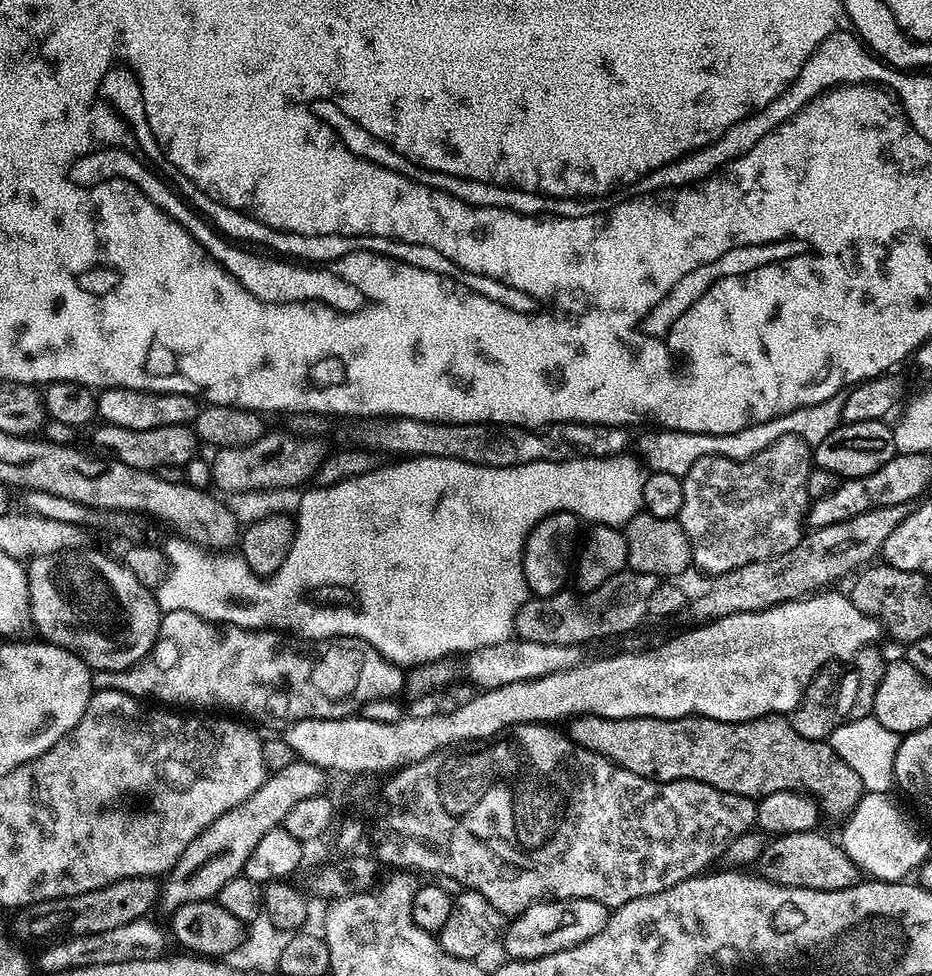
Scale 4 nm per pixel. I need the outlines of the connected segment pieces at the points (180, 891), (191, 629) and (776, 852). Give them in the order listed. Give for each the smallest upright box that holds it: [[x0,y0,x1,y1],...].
[[158,758,325,914],[92,610,247,718],[758,830,862,890]]

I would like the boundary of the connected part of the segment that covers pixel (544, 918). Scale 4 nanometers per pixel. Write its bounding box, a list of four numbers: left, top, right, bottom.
[504,900,610,960]

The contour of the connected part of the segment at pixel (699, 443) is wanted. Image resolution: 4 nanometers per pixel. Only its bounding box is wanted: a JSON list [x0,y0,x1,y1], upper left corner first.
[635,391,846,478]

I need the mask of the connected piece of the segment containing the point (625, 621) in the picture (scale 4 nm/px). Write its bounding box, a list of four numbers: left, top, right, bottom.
[515,570,658,646]

